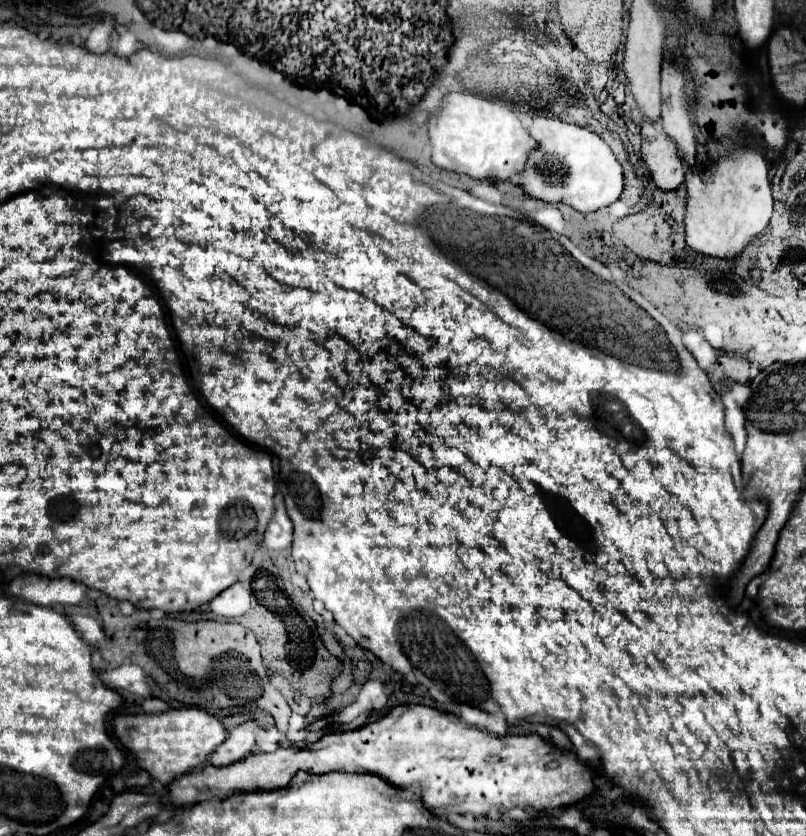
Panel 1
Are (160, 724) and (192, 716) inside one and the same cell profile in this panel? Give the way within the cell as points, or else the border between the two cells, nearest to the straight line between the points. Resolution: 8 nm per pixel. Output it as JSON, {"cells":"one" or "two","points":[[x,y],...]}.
{"cells":"one","points":[[176,716]]}

